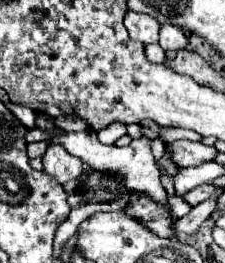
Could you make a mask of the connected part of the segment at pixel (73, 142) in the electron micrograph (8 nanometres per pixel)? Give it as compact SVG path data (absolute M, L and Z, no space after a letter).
M81 131L81 133L65 133L61 137L51 139L53 143L61 143L71 155L77 155L87 167L91 169L99 169L99 171L109 171L121 177L121 181L133 189L133 191L145 191L151 195L153 201L157 201L159 205L165 205L169 209L169 205L165 203L167 199L167 191L161 185L159 179L159 169L153 161L153 153L151 153L151 141L149 139L133 139L127 147L115 147L115 145L103 145L97 139L95 131Z

